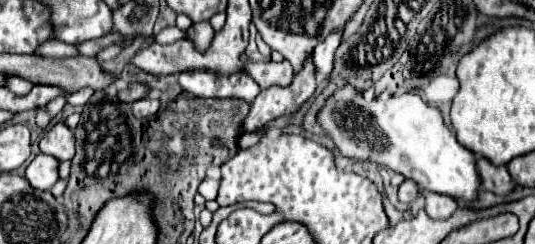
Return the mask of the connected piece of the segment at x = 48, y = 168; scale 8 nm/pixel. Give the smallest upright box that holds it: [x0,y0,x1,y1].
[27,154,59,190]

